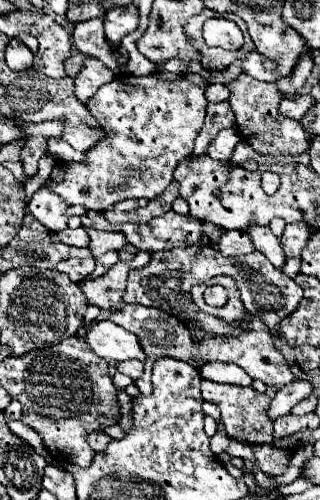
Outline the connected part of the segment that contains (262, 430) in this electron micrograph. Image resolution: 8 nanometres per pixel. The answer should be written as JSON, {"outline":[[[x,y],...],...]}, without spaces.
{"outline":[[[201,381],[201,395],[205,401],[215,403],[221,409],[221,421],[227,429],[227,435],[239,443],[257,445],[257,443],[271,443],[273,423],[267,417],[267,409],[271,399],[265,393],[255,391],[253,387],[237,387],[237,385],[223,385],[215,381]]]}

